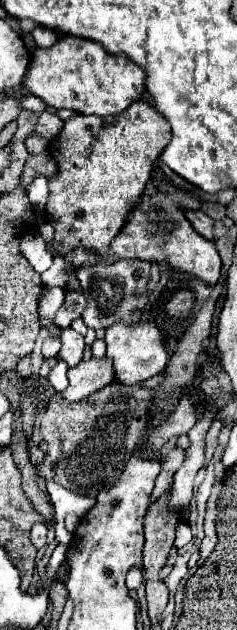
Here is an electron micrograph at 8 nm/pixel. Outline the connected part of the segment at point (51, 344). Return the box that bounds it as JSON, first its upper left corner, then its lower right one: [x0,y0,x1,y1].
[42,338,60,358]

